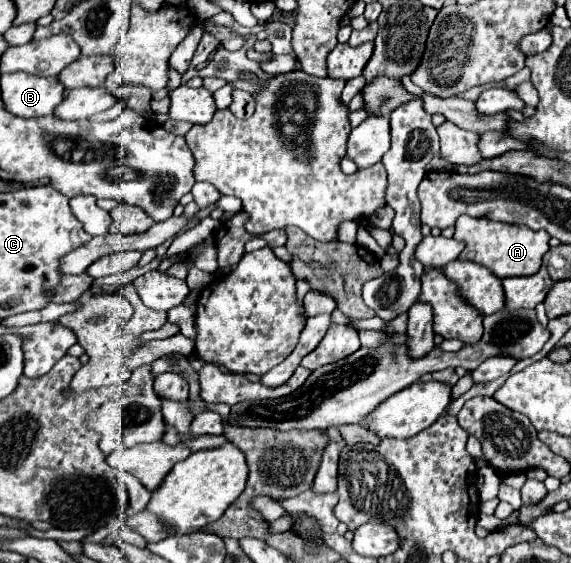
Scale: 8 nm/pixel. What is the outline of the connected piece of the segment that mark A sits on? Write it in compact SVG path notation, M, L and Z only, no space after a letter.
M469 216L457 218L453 238L465 242L465 250L459 254L459 260L471 260L483 264L499 278L535 274L541 268L543 254L549 250L547 232L535 232L527 226L501 224L501 222L491 222L485 218L469 218Z

